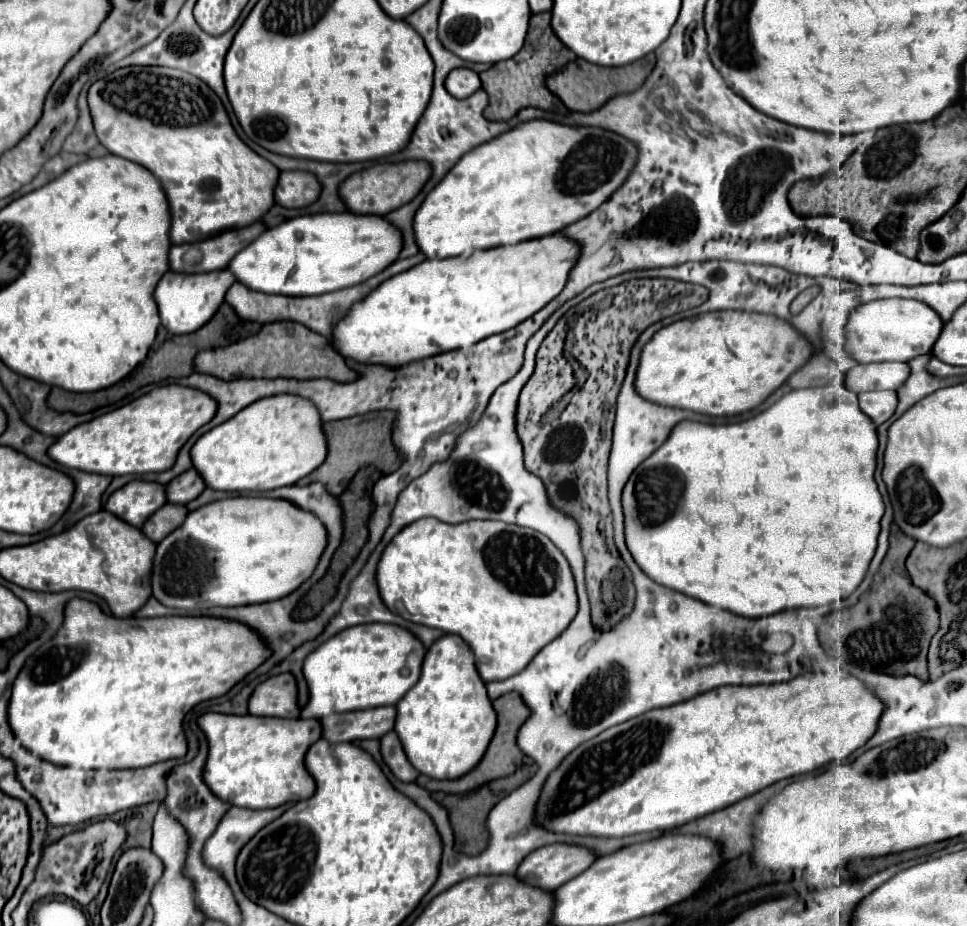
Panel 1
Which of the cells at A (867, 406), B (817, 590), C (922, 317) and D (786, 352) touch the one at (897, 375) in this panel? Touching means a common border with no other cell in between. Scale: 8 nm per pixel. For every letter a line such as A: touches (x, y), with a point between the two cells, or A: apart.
A: touches (876, 390)
B: touches (850, 390)
C: touches (881, 361)
D: apart

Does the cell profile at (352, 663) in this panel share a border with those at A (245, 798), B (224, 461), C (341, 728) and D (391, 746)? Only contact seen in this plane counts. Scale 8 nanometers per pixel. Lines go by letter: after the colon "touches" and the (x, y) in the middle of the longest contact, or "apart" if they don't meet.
A: touches (309, 718)
B: apart
C: touches (356, 710)
D: apart

